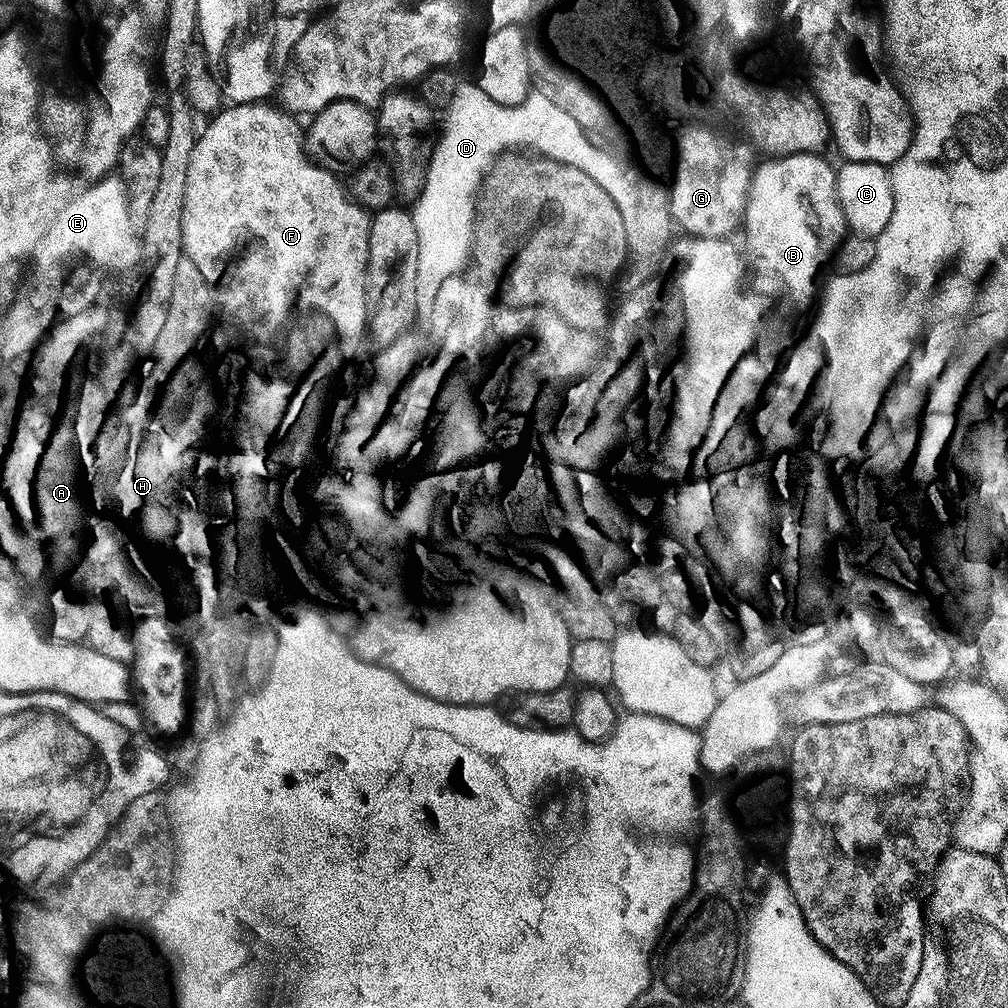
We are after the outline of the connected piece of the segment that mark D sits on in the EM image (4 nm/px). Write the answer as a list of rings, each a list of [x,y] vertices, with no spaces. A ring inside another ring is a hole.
[[[461,83],[458,94],[454,94],[443,113],[442,131],[432,150],[428,176],[411,209],[412,221],[418,230],[418,286],[425,297],[439,297],[442,282],[461,275],[467,269],[464,267],[469,267],[476,197],[484,173],[497,156],[509,150],[535,150],[539,155],[579,168],[608,164],[604,156],[592,152],[593,141],[588,133],[555,95],[547,96],[536,90],[521,104],[504,105],[492,97],[487,87],[479,86]]]

